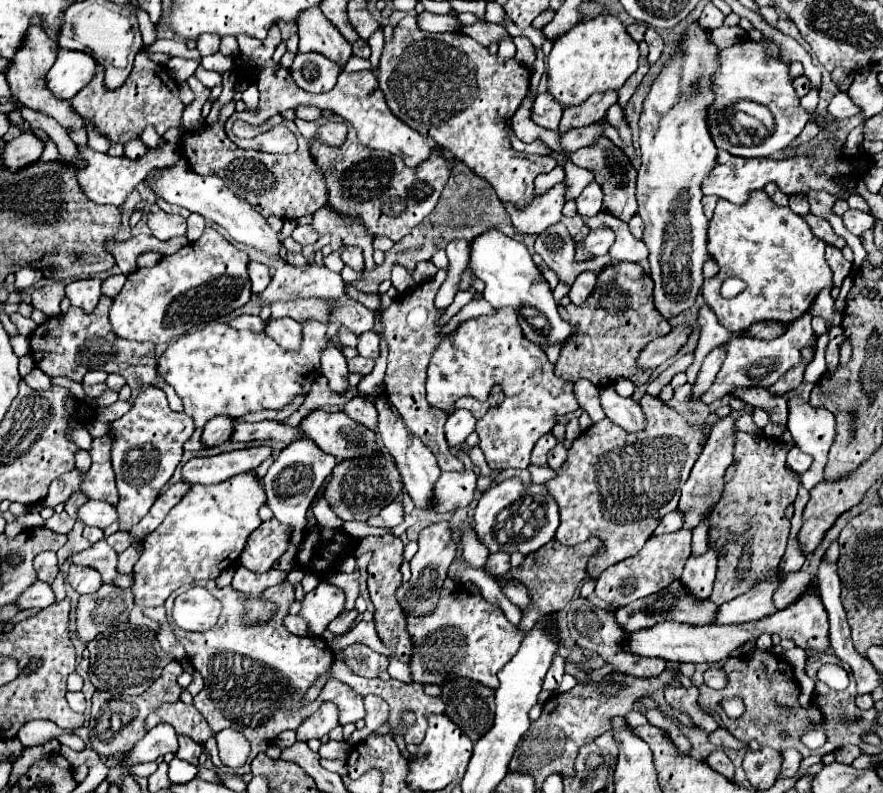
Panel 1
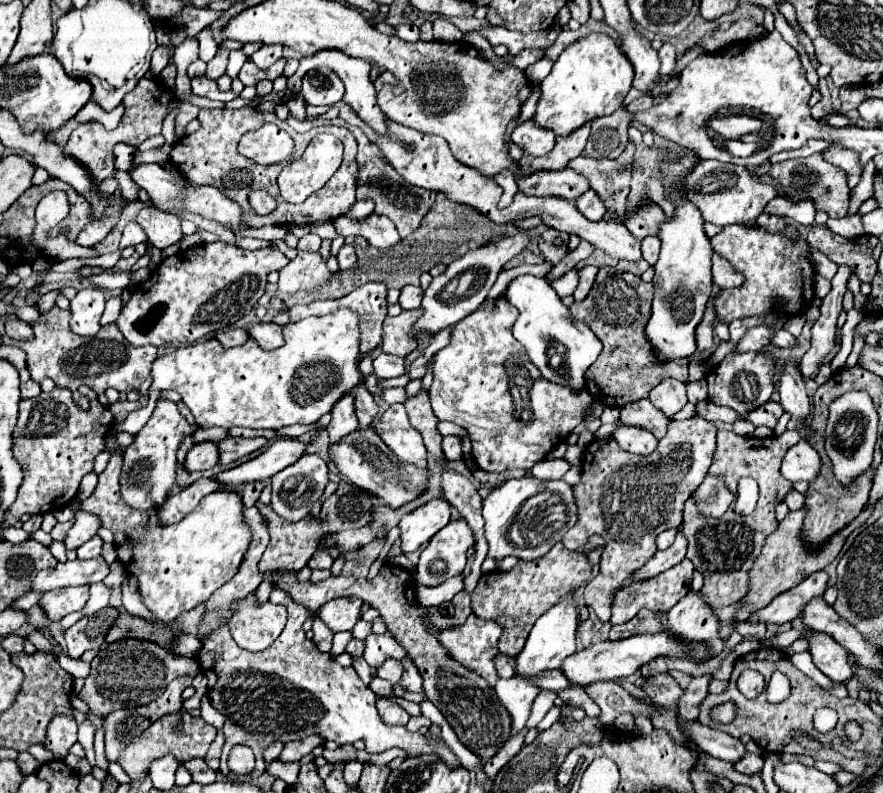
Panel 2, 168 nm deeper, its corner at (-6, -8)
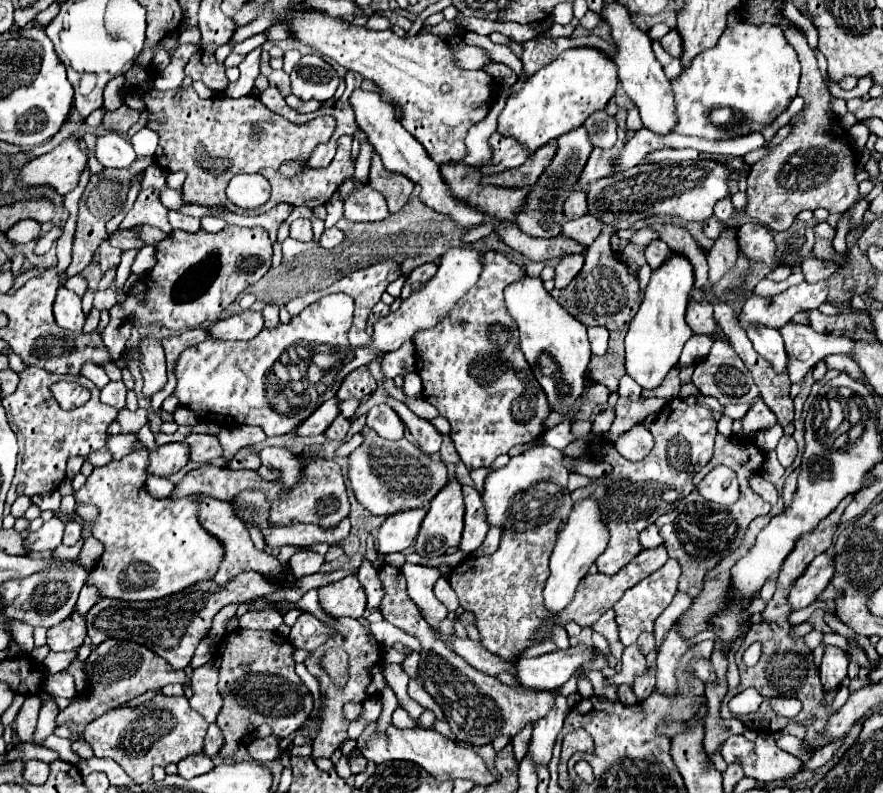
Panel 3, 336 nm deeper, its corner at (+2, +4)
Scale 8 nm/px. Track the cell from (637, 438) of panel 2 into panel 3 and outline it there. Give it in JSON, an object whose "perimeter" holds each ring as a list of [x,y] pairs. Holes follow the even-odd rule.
{"perimeter":[[[642,424],[642,426],[634,426],[632,430],[624,432],[618,440],[616,440],[616,450],[628,458],[630,462],[640,462],[644,460],[650,450],[654,446],[654,440],[652,440],[652,434],[648,432],[648,428]]]}

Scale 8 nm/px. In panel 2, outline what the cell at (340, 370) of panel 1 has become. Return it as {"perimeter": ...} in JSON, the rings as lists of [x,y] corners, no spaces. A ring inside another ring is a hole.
{"perimeter":[[[348,392],[332,406],[332,422],[328,424],[330,442],[338,442],[344,434],[350,434],[358,428],[358,418],[354,412],[354,396]]]}

